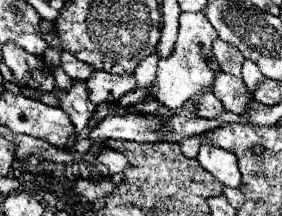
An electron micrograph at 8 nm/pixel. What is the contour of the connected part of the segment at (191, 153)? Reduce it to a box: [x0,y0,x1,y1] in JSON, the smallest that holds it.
[180,137,200,157]

